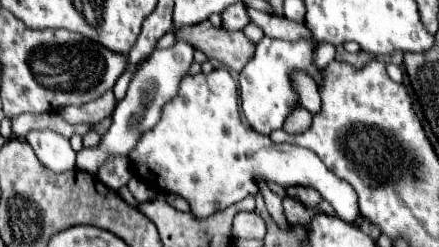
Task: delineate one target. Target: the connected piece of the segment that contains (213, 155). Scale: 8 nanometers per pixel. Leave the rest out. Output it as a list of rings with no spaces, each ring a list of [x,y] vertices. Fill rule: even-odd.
[[[214,69],[208,75],[198,73],[196,77],[186,75],[182,79],[178,97],[174,97],[174,101],[170,101],[170,105],[162,109],[162,121],[158,121],[154,129],[142,135],[136,149],[130,153],[130,161],[140,179],[144,181],[152,179],[152,183],[156,183],[160,189],[182,195],[190,203],[192,213],[196,217],[208,217],[210,213],[222,211],[228,205],[238,203],[248,195],[256,195],[258,193],[258,187],[254,183],[256,177],[278,183],[282,187],[292,187],[292,185],[312,187],[322,195],[322,199],[326,199],[332,205],[334,213],[342,221],[354,225],[356,219],[360,217],[356,191],[346,181],[336,177],[330,169],[326,169],[318,155],[314,155],[310,149],[304,149],[292,143],[272,143],[270,137],[260,135],[252,129],[246,129],[242,125],[240,115],[238,115],[236,83],[232,75],[228,73],[228,69]]]

